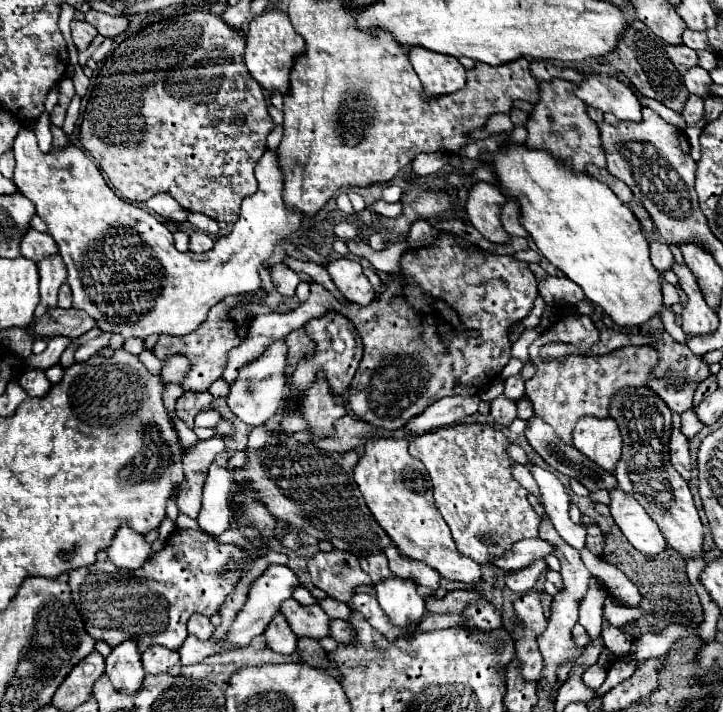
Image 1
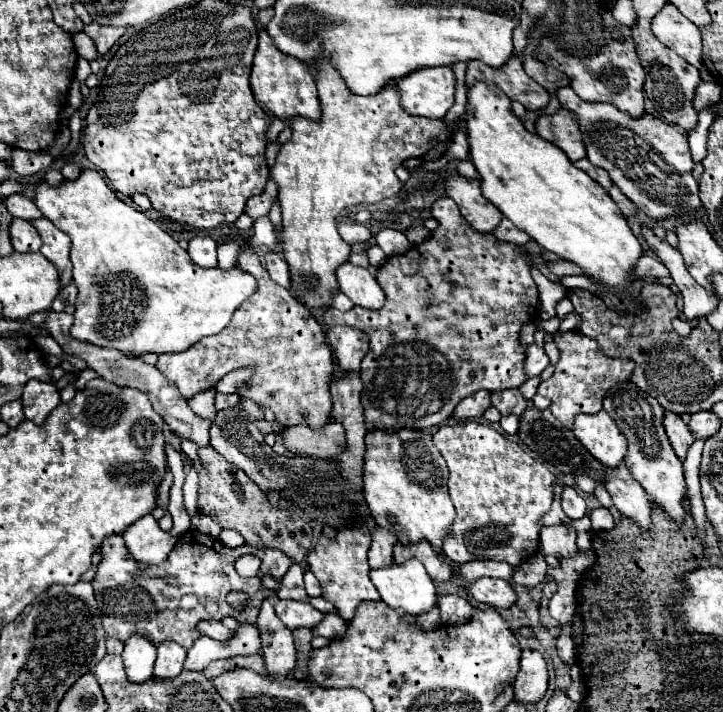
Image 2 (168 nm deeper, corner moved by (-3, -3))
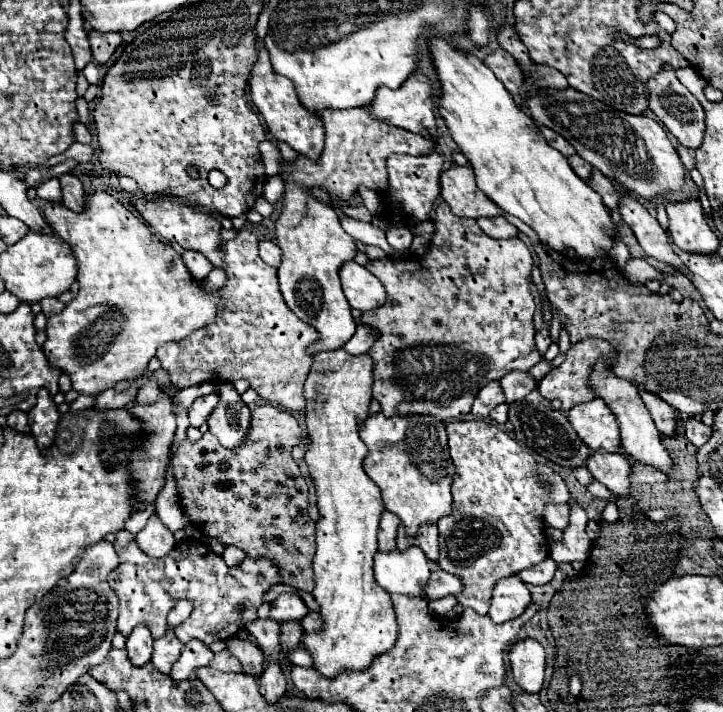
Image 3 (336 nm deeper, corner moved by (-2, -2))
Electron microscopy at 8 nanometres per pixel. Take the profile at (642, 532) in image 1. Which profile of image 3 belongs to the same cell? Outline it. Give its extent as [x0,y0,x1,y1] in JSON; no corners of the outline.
[587,450,631,496]

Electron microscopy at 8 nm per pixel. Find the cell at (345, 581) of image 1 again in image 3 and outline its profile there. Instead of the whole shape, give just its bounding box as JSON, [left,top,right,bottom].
[301,348,397,678]

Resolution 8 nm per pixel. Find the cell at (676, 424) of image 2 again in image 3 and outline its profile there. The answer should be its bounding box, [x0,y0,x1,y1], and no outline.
[639,386,677,436]

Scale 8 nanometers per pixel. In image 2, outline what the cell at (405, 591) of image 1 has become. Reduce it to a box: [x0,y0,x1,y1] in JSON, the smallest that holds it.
[370,559,438,617]

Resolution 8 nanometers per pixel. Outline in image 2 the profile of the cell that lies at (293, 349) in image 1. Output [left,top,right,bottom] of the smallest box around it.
[156,249,334,431]

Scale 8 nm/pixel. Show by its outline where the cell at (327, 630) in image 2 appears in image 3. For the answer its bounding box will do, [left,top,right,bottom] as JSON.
[301,612,321,632]

